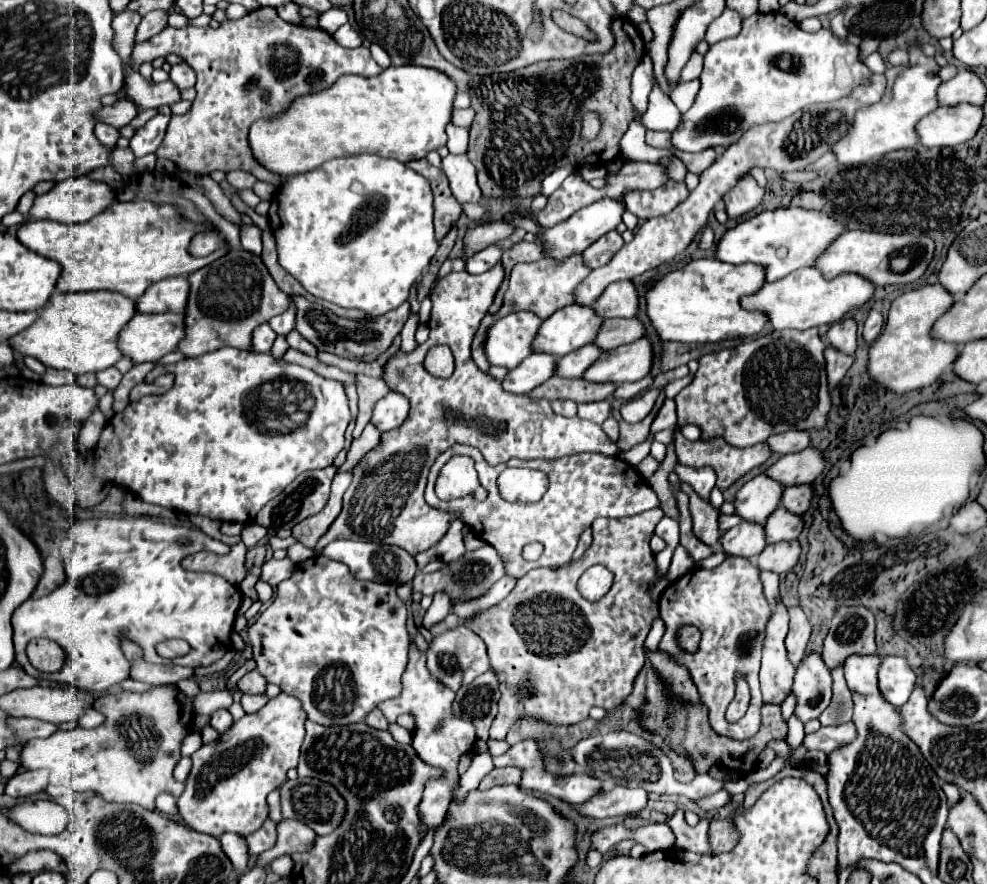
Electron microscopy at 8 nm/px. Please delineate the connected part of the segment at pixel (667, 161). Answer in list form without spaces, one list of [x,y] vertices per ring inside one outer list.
[[[675,155],[661,159],[658,164],[666,165],[666,167],[668,167],[668,177],[670,180],[684,181],[687,169],[684,169],[684,164],[682,161],[678,161],[678,158]]]

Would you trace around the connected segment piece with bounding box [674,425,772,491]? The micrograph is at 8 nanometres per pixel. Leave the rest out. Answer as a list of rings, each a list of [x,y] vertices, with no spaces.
[[[676,425],[676,437],[674,437],[674,445],[676,445],[676,455],[678,455],[678,461],[682,465],[688,465],[688,467],[702,467],[702,465],[710,465],[714,467],[716,475],[718,475],[718,489],[724,491],[728,489],[732,483],[736,483],[742,475],[746,475],[750,469],[766,463],[770,457],[772,457],[772,451],[768,447],[768,443],[758,443],[758,445],[752,445],[752,447],[734,447],[730,445],[724,437],[712,437],[712,439],[698,439],[698,441],[688,441],[680,427]]]

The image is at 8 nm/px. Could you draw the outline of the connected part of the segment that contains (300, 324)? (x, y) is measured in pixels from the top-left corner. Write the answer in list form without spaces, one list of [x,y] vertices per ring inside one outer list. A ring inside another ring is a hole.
[[[294,295],[294,305],[296,305],[296,331],[308,339],[318,351],[328,351],[338,357],[346,359],[358,359],[358,361],[374,361],[378,355],[382,355],[394,341],[394,337],[402,331],[402,325],[410,317],[410,305],[400,305],[400,309],[394,309],[378,319],[368,319],[368,321],[352,321],[334,315],[332,311],[324,309],[318,303],[308,301],[302,295]]]

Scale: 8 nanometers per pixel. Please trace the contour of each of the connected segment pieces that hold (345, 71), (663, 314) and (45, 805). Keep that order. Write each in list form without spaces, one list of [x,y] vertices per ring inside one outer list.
[[[260,7],[246,17],[238,21],[224,21],[220,23],[218,29],[210,27],[166,27],[162,33],[154,35],[152,39],[144,43],[136,43],[132,49],[132,55],[126,63],[126,71],[138,71],[142,63],[150,63],[156,57],[166,57],[170,53],[176,53],[184,57],[184,61],[196,71],[198,81],[196,81],[196,99],[192,109],[186,115],[172,115],[166,137],[162,141],[162,147],[156,151],[156,157],[164,157],[174,161],[182,171],[188,173],[198,173],[198,175],[210,175],[212,171],[248,171],[252,173],[258,181],[270,183],[276,189],[284,187],[286,177],[268,171],[264,165],[260,165],[250,149],[248,143],[248,131],[250,125],[258,119],[272,119],[288,111],[294,99],[308,95],[308,93],[318,93],[336,83],[338,77],[342,75],[360,75],[360,77],[376,77],[382,69],[378,63],[372,59],[370,51],[366,47],[356,47],[356,49],[344,49],[332,41],[332,35],[312,29],[312,27],[302,27],[302,25],[292,25],[286,23],[278,17],[276,9],[270,7]]]
[[[718,259],[690,261],[684,269],[668,273],[646,293],[646,313],[662,341],[716,343],[758,335],[768,325],[768,315],[764,311],[746,311],[740,299],[760,291],[766,283],[764,273],[764,265],[758,263],[732,265]]]
[[[32,801],[16,805],[16,809],[8,813],[8,817],[12,817],[30,833],[40,835],[62,833],[68,825],[68,811],[54,801]]]

